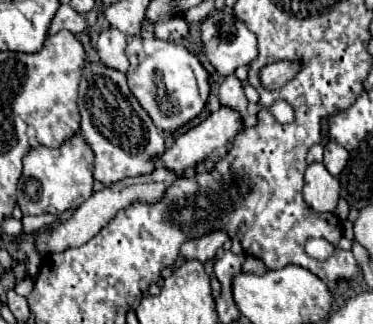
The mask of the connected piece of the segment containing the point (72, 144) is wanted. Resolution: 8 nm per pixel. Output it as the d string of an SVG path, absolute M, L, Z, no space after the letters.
M77 131L61 147L35 147L23 159L23 175L19 179L17 203L25 215L51 213L59 215L67 209L79 207L93 195L93 151Z

